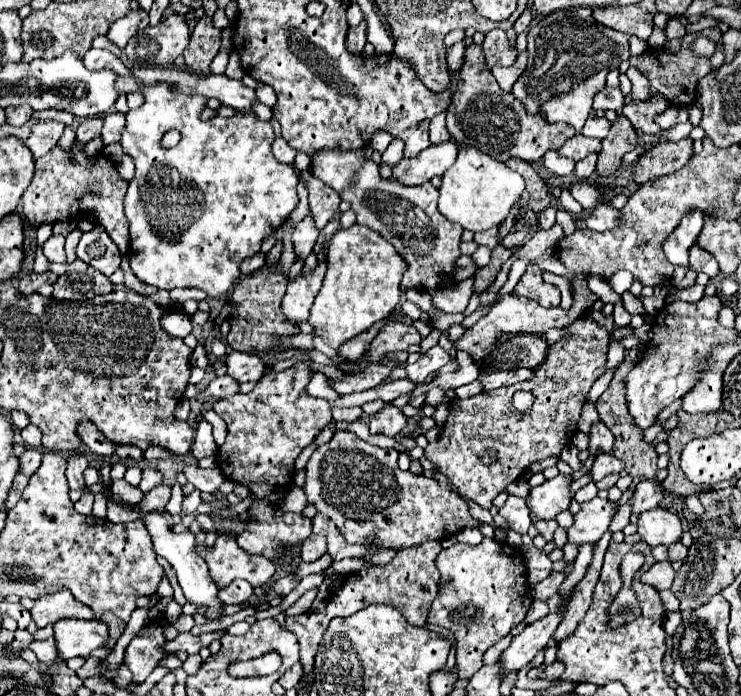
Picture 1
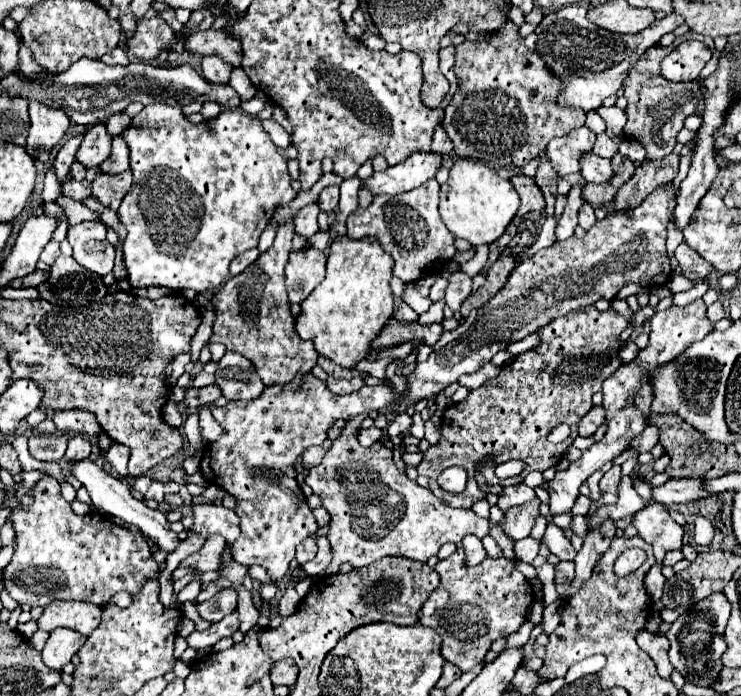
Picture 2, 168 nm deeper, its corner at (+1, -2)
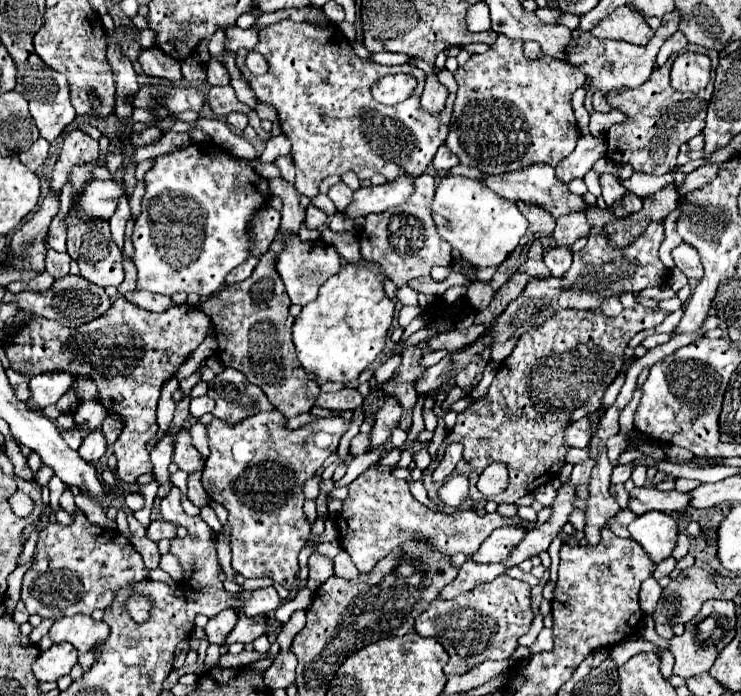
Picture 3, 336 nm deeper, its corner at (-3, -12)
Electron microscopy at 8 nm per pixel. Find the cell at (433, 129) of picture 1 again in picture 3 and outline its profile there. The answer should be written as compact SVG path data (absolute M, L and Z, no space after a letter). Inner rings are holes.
M444 144L438 148L434 160L432 160L432 166L438 170L438 172L448 172L452 166L458 164L458 156L452 154Z

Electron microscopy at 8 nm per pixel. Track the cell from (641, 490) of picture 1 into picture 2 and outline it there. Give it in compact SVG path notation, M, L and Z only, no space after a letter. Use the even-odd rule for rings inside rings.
M678 478L668 480L666 484L652 490L652 500L660 502L662 506L680 504L680 502L694 502L700 498L710 496L710 492L704 488L702 478Z

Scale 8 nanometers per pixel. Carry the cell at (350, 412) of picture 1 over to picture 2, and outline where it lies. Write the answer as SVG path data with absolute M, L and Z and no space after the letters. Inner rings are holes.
M352 418L326 452L322 464L312 468L306 476L306 484L322 498L322 506L332 516L328 540L334 552L322 576L336 574L342 562L364 568L384 556L406 556L426 562L436 556L446 542L460 544L468 534L484 538L490 532L486 518L466 508L450 508L428 488L408 480L406 474L394 466L392 450L384 444L376 442L370 448L360 446L354 432L358 426L360 420Z

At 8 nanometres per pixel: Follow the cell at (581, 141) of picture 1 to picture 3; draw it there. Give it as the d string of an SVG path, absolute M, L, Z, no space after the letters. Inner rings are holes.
M602 174L600 176L600 186L602 186L602 198L606 200L608 206L618 202L626 192L626 188L612 176L612 174Z

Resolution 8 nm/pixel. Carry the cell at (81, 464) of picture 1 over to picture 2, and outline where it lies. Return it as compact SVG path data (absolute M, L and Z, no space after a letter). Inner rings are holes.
M76 434L68 442L68 448L66 448L66 454L64 454L64 462L68 458L88 458L90 456L90 450L92 450L90 440L84 438L82 434Z

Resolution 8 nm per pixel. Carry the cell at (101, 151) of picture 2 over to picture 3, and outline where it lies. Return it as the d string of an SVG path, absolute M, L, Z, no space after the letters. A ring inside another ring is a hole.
M70 130L64 138L64 146L60 148L60 156L54 166L52 180L50 180L50 190L58 194L62 190L62 186L68 182L70 170L74 166L96 162L98 156L100 156L100 148L98 148L96 140L92 140L82 130Z

